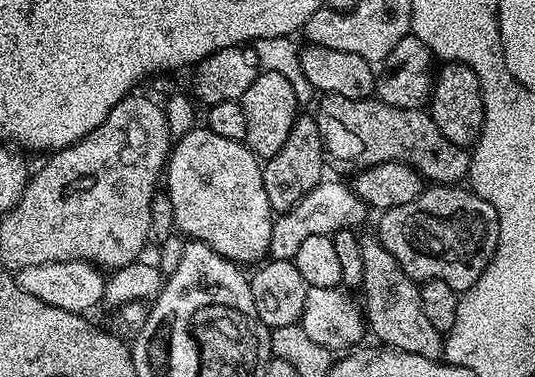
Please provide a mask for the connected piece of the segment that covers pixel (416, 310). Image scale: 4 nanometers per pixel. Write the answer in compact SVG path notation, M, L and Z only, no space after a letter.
M377 237L362 239L362 256L364 277L360 294L366 298L364 318L369 334L374 334L382 345L395 351L412 353L425 359L441 360L444 355L444 335L430 324L424 313L424 305L420 305L419 284L410 279L404 269L400 269L396 257L392 257L392 253L384 249Z

